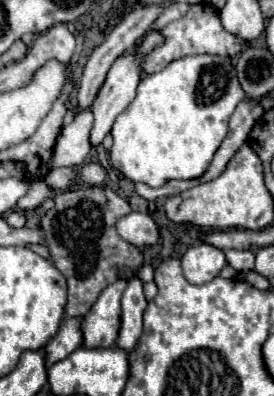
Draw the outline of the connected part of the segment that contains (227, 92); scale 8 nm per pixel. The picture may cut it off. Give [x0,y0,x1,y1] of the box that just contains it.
[110,54,244,188]

